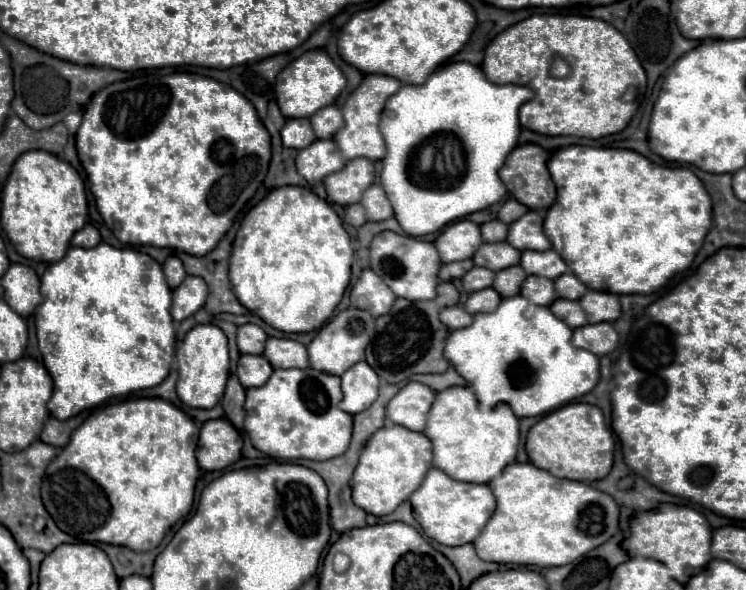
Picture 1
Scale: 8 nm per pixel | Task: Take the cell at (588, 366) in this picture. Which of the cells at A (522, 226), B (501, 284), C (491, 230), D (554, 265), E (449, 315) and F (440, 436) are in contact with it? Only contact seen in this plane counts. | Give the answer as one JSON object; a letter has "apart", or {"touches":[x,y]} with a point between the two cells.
{"A":"apart","B":{"touches":[510,297]},"C":"apart","D":"apart","E":{"touches":[463,327]},"F":{"touches":[495,406]}}

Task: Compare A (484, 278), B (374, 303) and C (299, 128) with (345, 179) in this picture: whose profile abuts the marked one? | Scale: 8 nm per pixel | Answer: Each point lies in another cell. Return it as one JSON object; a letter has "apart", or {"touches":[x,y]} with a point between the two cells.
{"A":"apart","B":"apart","C":"apart"}

